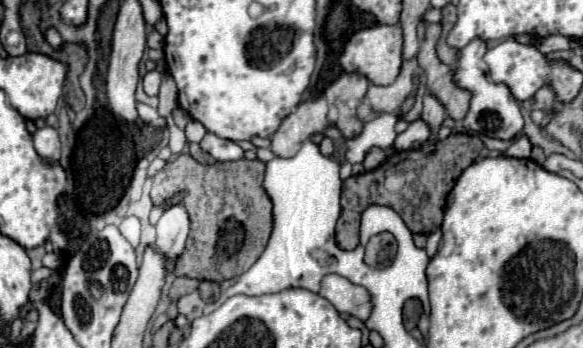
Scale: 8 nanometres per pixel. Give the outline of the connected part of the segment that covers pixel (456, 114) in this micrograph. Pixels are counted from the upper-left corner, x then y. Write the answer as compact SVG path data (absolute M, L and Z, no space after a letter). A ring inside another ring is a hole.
M426 23L426 35L420 41L420 49L418 49L418 65L420 71L426 75L428 93L434 95L446 107L446 113L454 121L460 121L466 117L472 95L470 91L454 85L454 71L438 59L436 55L438 35L440 35L440 25Z

